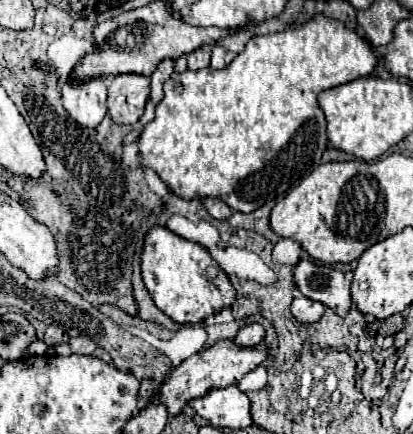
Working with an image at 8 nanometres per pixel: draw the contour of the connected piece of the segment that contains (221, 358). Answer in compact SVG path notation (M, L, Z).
M221 340L215 346L197 352L195 356L183 360L177 368L173 368L167 374L163 386L159 388L157 400L169 408L171 416L177 416L189 398L201 396L201 394L205 394L205 390L211 390L213 386L239 384L247 372L255 370L259 364L263 364L267 360L267 354L269 354L269 346L265 342L261 342L257 346L243 348L243 346L235 344L233 340Z

